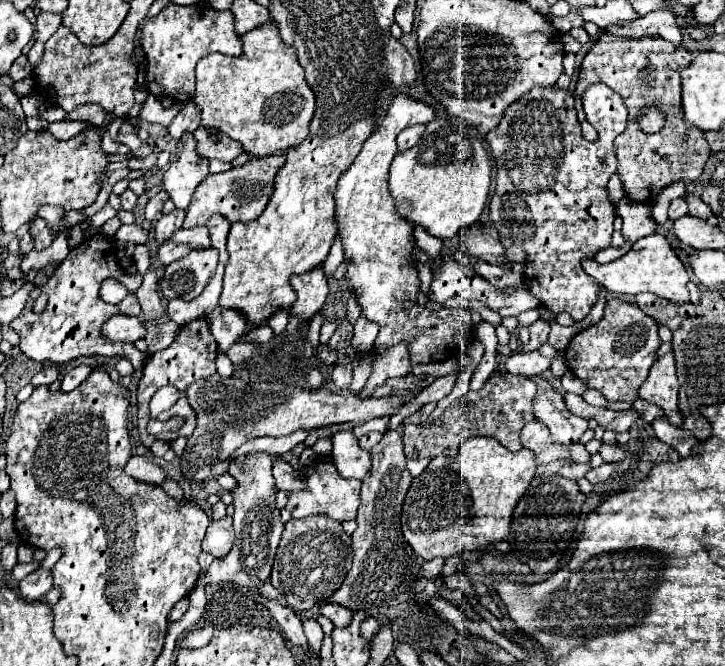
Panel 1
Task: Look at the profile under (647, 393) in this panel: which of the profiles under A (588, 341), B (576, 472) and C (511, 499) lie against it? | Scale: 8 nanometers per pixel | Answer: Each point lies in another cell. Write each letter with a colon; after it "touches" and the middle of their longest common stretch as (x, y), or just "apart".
A: touches (645, 377)
B: apart
C: apart

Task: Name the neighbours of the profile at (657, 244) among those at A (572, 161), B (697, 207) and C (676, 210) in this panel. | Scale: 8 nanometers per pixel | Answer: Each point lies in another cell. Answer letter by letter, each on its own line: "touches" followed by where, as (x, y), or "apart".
A: touches (586, 272)
B: apart
C: apart

